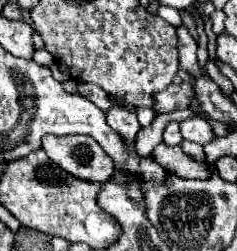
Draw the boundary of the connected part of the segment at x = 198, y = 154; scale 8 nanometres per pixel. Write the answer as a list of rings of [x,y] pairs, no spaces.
[[[183,140],[183,142],[181,142],[181,148],[183,148],[183,150],[185,150],[193,160],[197,160],[197,162],[201,162],[201,164],[207,164],[205,152],[203,152],[203,148],[201,148],[199,144],[193,144],[193,142]]]

